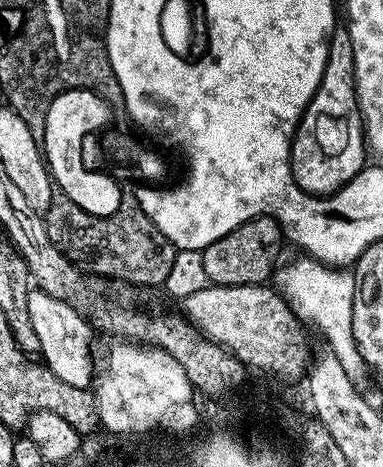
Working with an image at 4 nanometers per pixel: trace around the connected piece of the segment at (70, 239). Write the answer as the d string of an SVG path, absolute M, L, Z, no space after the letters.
M55 195L46 211L45 220L51 242L74 265L88 274L116 277L131 285L166 286L177 250L173 243L169 243L169 239L165 239L165 235L161 235L161 231L157 231L153 219L145 215L138 196L125 195L115 214L111 217L98 217L82 210L77 203L73 203L73 199Z

